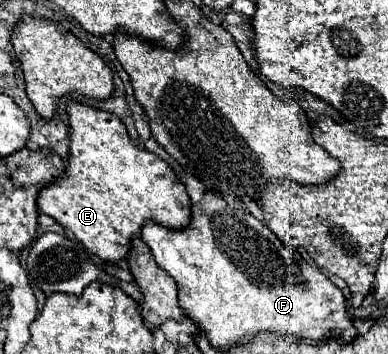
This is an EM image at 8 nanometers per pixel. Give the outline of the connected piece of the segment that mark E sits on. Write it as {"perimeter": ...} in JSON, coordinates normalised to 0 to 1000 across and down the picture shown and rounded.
{"perimeter":[[[175,291],[170,319],[180,353],[175,460],[165,500],[98,545],[108,602],[180,647],[232,715],[289,743],[325,732],[340,664],[381,619],[438,647],[474,647],[490,630],[490,556],[474,517],[407,438],[356,421],[294,319],[211,291]]]}

